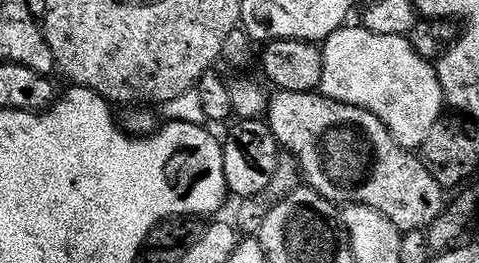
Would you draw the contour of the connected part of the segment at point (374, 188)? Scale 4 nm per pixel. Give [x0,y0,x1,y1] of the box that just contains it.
[268,90,448,234]

